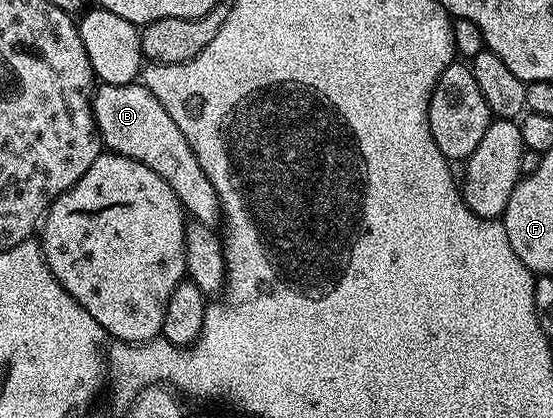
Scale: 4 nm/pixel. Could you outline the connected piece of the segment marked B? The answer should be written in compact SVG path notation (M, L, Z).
M140 81L127 84L101 82L94 89L91 101L97 135L100 136L102 147L108 153L127 156L131 160L151 168L151 172L163 176L163 180L167 180L167 184L171 184L171 192L175 192L186 215L192 221L211 227L216 227L222 221L219 196L215 192L211 180L207 180L207 172L203 172L203 168L199 168L199 160L195 160L195 152L191 148L191 144L187 144L187 136L183 136L183 132L179 132L179 124L175 124L175 120L171 120L171 116L167 116L167 108L163 108L163 104L159 104L157 97L147 87Z

